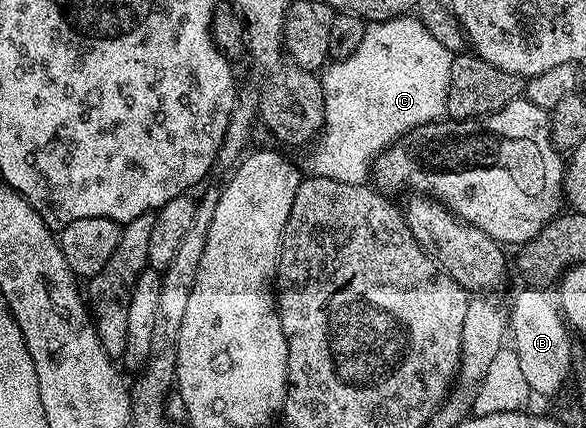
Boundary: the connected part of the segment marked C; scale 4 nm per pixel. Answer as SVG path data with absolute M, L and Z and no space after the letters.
M392 18L386 22L374 22L366 25L365 35L359 48L355 48L355 52L351 52L351 56L330 61L320 75L323 100L325 101L325 124L321 127L320 134L317 135L308 151L308 153L310 152L308 173L315 178L330 178L331 180L339 180L343 184L362 185L370 177L373 160L378 154L382 154L388 146L393 145L397 139L402 138L404 134L409 133L416 126L426 126L428 122L435 122L446 117L444 97L451 80L452 59L451 51L443 48L443 44L439 44L439 40L435 40L435 36L431 36L431 32L427 32L427 28L423 28L423 24L417 18Z

